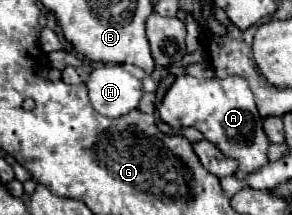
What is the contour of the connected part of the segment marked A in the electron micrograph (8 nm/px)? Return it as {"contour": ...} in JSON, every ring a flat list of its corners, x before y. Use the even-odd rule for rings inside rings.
{"contour":[[178,76,176,82,164,96,160,110,162,122,170,128,186,128,192,126,204,134,208,142,220,148,226,158,238,162,238,170,234,176,244,180,250,172,266,166,270,140,262,128,262,116,258,114,254,94,244,76,226,76,226,78,194,78,194,76]]}

